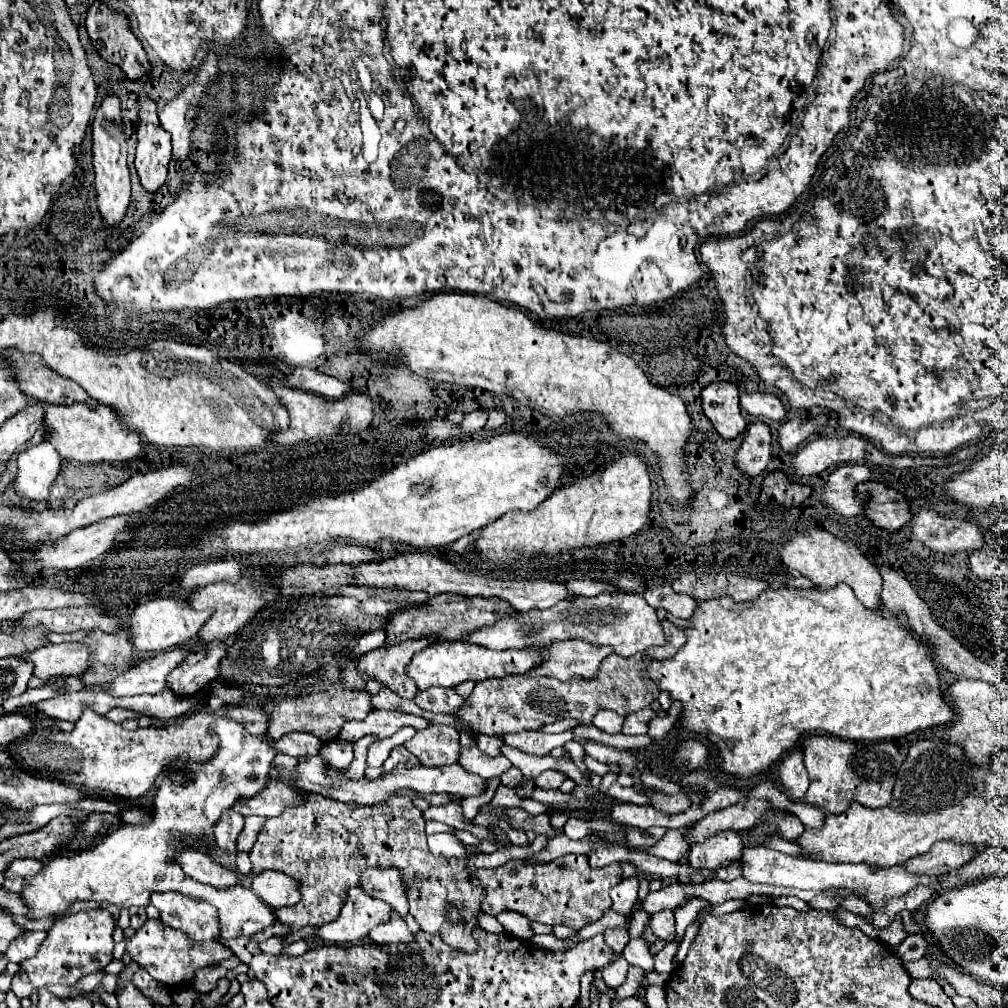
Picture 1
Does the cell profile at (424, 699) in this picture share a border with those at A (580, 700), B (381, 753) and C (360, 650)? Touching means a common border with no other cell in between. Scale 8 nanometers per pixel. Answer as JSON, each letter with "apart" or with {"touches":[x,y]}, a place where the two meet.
{"A":{"touches":[460,707]},"B":"apart","C":"apart"}

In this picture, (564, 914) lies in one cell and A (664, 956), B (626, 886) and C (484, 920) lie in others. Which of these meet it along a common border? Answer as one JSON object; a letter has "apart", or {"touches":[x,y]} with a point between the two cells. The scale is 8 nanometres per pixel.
{"A":"apart","B":{"touches":[610,894]},"C":{"touches":[489,913]}}

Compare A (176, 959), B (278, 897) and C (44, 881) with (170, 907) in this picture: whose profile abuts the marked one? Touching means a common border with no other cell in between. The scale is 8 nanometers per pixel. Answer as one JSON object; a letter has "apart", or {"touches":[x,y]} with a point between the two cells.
{"A":{"touches":[185,934]},"B":"apart","C":{"touches":[194,899]}}

